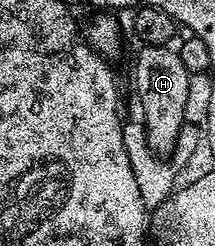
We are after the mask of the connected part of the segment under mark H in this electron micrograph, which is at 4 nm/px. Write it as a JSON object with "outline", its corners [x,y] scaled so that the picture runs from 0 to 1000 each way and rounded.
{"outline":[[[684,183],[651,207],[660,215],[637,232],[637,268],[619,280],[619,346],[637,358],[637,411],[656,423],[647,476],[670,504],[702,614],[744,638],[781,642],[819,598],[837,520],[865,500],[870,354],[888,301],[870,289],[870,272],[851,272],[851,240],[833,240],[819,195],[786,183]]]}

